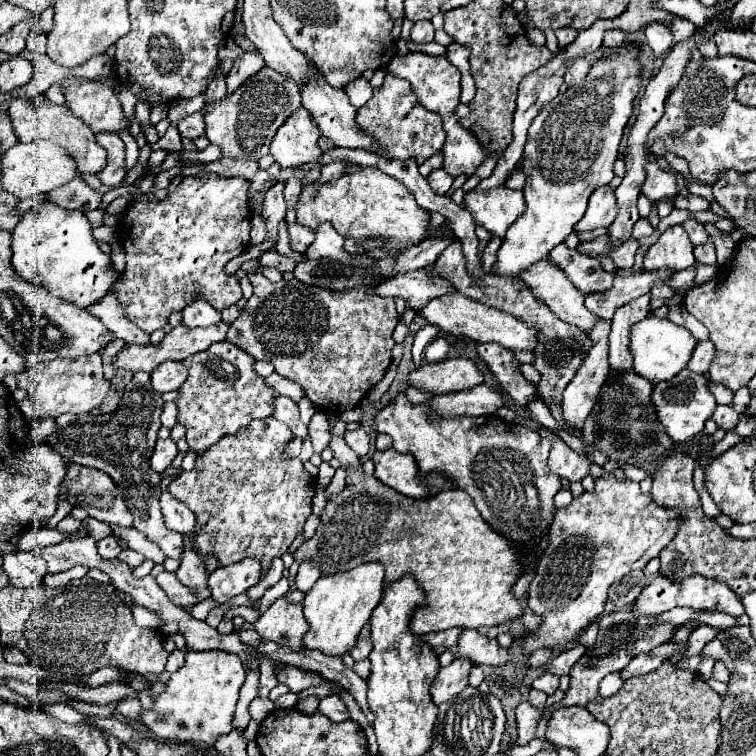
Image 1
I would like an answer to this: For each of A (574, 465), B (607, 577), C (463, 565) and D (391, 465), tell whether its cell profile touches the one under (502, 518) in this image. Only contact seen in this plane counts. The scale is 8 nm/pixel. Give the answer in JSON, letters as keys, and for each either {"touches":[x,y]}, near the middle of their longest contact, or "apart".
{"A":{"touches":[549,454]},"B":{"touches":[552,521]},"C":{"touches":[485,520]},"D":{"touches":[426,473]}}

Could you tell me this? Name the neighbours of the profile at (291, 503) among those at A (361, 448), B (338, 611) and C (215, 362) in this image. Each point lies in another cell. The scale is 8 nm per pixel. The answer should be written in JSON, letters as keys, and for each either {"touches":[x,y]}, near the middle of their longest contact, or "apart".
{"A":"apart","B":"apart","C":{"touches":[233,433]}}

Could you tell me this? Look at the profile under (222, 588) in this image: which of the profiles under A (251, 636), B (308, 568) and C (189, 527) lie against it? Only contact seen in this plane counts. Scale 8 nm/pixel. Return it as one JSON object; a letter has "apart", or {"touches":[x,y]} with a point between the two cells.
{"A":"apart","B":"apart","C":"apart"}

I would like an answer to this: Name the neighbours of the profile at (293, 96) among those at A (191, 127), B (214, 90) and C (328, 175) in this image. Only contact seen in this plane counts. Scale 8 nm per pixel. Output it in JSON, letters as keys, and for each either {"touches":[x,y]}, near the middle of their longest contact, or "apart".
{"A":{"touches":[204,122]},"B":{"touches":[219,100]},"C":"apart"}

